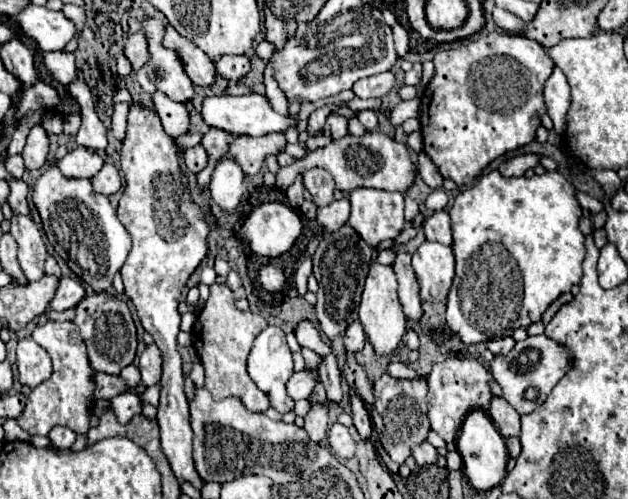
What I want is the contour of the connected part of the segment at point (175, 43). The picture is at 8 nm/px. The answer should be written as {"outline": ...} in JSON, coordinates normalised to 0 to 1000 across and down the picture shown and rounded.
{"outline":[[[266,52],[260,88],[288,108],[295,144],[301,148],[301,156],[307,160],[311,172],[339,172],[342,168],[342,156],[346,156],[342,128],[333,124],[333,112],[317,92],[307,92],[307,84],[301,84],[298,76],[288,76],[282,68],[282,60],[275,60],[272,52]]]}

